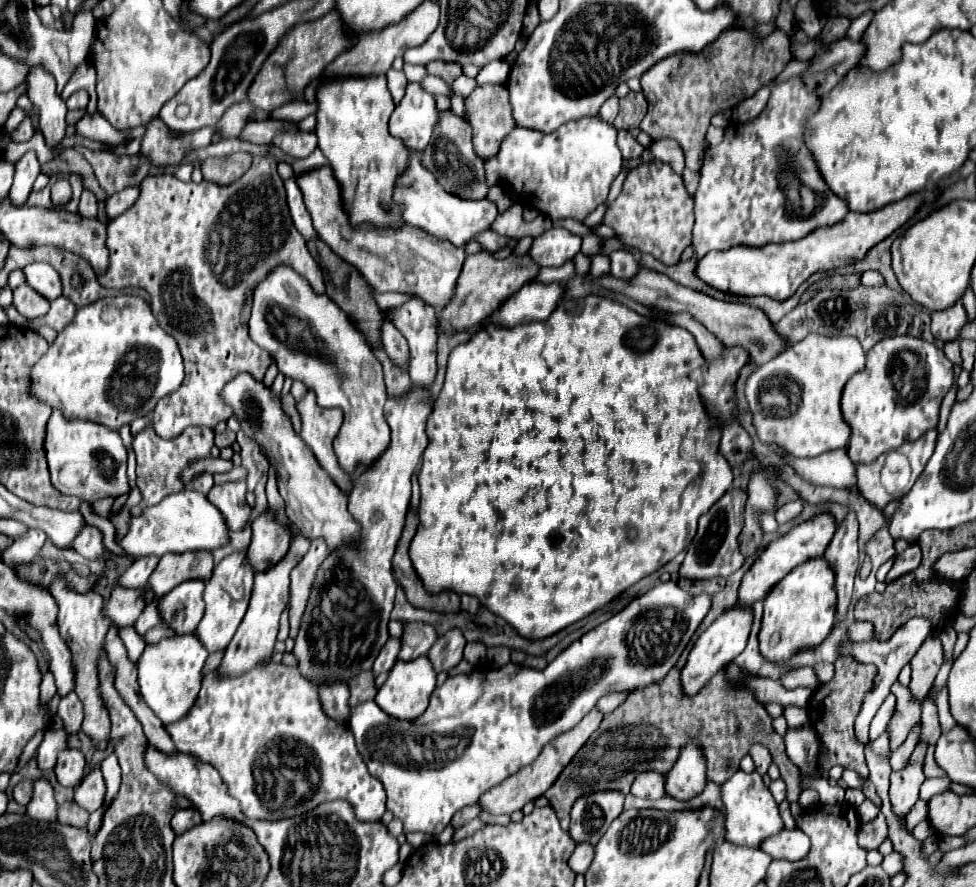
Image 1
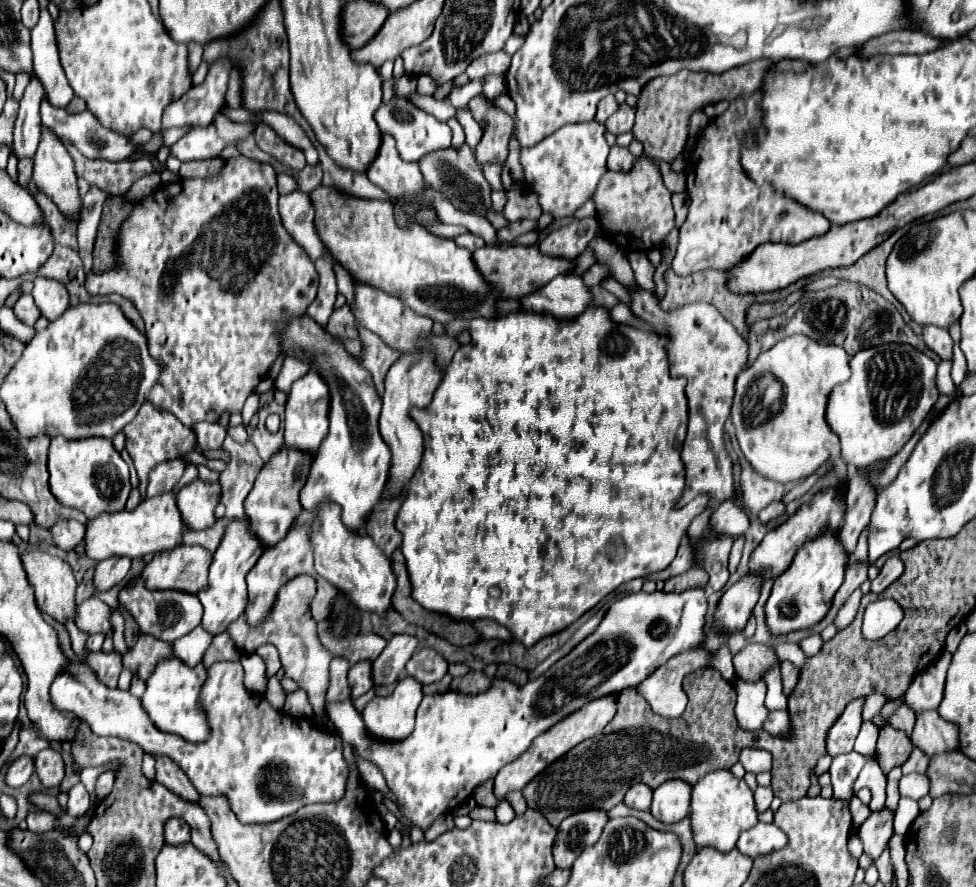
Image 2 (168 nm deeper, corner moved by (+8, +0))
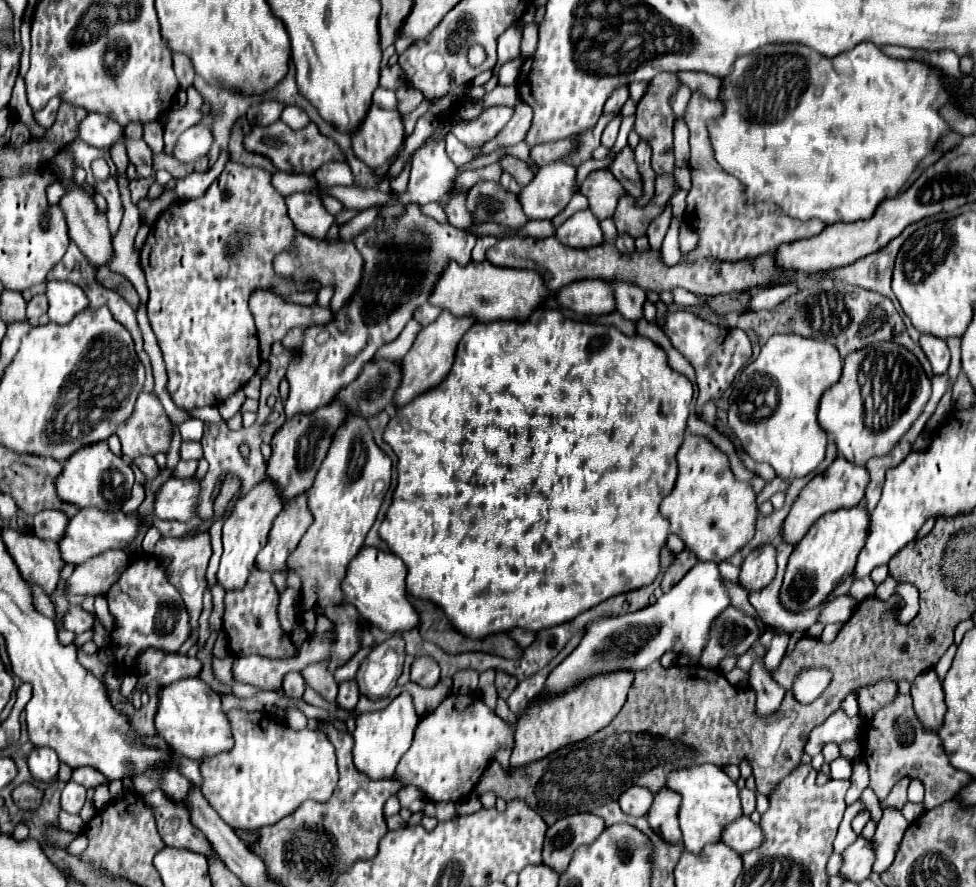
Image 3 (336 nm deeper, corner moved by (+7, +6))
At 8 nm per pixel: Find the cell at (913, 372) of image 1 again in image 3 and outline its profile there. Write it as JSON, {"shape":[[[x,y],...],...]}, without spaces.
{"shape":[[[878,342],[872,346],[866,346],[858,352],[852,352],[844,358],[844,372],[838,384],[828,388],[820,398],[818,408],[818,422],[820,426],[836,438],[838,452],[856,466],[866,466],[866,462],[874,456],[890,454],[900,442],[900,438],[908,432],[912,422],[920,416],[924,410],[928,398],[930,398],[930,378],[922,370],[920,362],[914,358],[910,350],[904,346],[898,346],[894,342]]]}

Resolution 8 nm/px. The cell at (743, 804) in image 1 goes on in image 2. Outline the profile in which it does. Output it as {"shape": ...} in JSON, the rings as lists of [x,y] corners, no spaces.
{"shape":[[[715,770],[691,786],[691,830],[697,848],[715,848],[719,852],[729,852],[735,848],[735,840],[743,830],[753,828],[757,820],[753,792],[747,784],[735,778],[729,770]]]}

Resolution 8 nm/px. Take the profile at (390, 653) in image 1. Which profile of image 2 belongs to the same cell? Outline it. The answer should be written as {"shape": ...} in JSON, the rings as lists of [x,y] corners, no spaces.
{"shape":[[[357,662],[351,670],[349,670],[349,688],[351,688],[351,700],[357,700],[359,696],[363,696],[373,684],[371,684],[371,662]]]}

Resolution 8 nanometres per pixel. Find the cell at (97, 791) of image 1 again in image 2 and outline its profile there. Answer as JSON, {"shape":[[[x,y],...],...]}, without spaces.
{"shape":[[[81,782],[75,784],[69,790],[67,796],[69,796],[69,800],[67,800],[67,814],[69,816],[77,818],[77,816],[87,812],[87,808],[89,808],[89,794],[87,794],[87,790],[85,790],[85,786]]]}

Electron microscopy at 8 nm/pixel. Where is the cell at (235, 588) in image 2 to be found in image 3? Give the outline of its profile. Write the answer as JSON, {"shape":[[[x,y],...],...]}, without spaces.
{"shape":[[[264,478],[256,488],[252,488],[246,496],[242,496],[236,502],[230,518],[224,522],[224,528],[222,528],[224,554],[222,554],[222,560],[220,560],[218,574],[216,574],[216,578],[218,578],[216,584],[222,586],[226,592],[242,588],[246,584],[248,574],[252,572],[252,566],[254,566],[254,558],[262,550],[262,546],[266,544],[270,526],[272,526],[274,518],[280,514],[282,508],[284,506],[280,502],[278,488],[270,478]]]}

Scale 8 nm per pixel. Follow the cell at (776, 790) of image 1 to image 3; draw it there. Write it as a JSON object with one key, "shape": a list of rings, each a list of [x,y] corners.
{"shape":[[[742,788],[742,790],[740,790],[740,798],[742,798],[744,814],[746,814],[746,816],[750,816],[750,814],[756,810],[756,790]]]}

